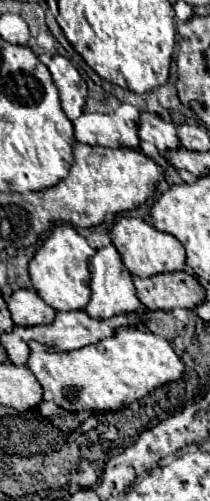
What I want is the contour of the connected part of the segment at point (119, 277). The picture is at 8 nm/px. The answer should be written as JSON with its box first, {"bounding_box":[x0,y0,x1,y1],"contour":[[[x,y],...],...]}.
{"bounding_box":[86,244,144,318],"contour":[[[108,244],[100,250],[96,250],[92,264],[90,264],[90,272],[92,272],[92,298],[90,304],[86,306],[86,312],[92,318],[112,318],[120,312],[140,312],[144,310],[142,302],[136,296],[136,288],[132,282],[132,274],[128,272],[128,268],[122,262],[120,252],[116,250],[114,244]]]}

